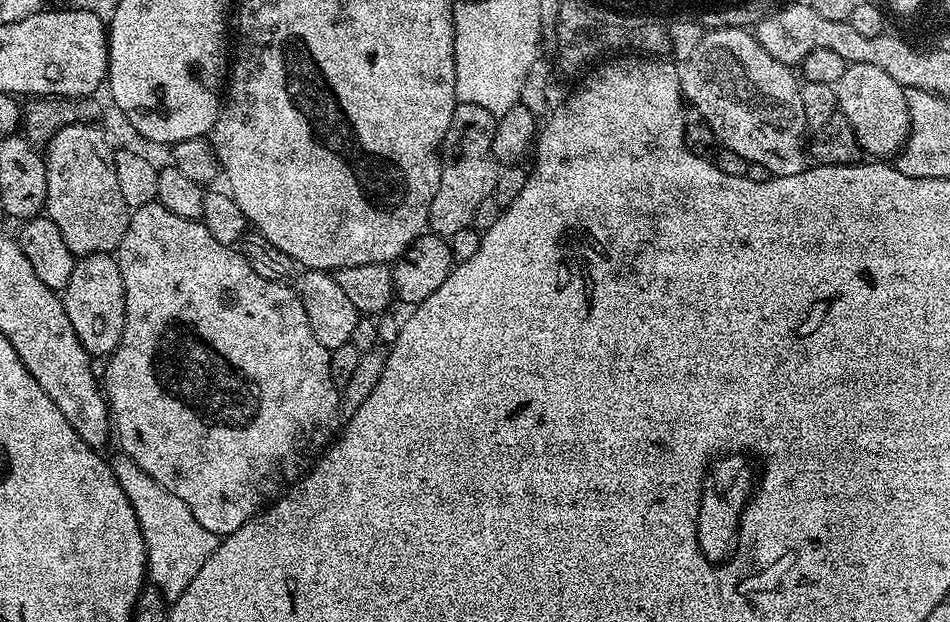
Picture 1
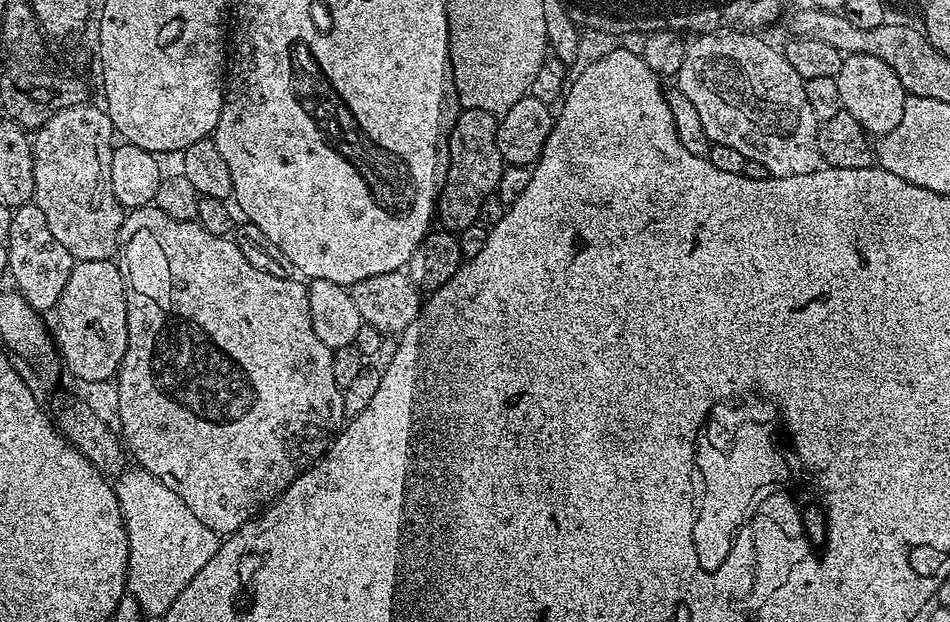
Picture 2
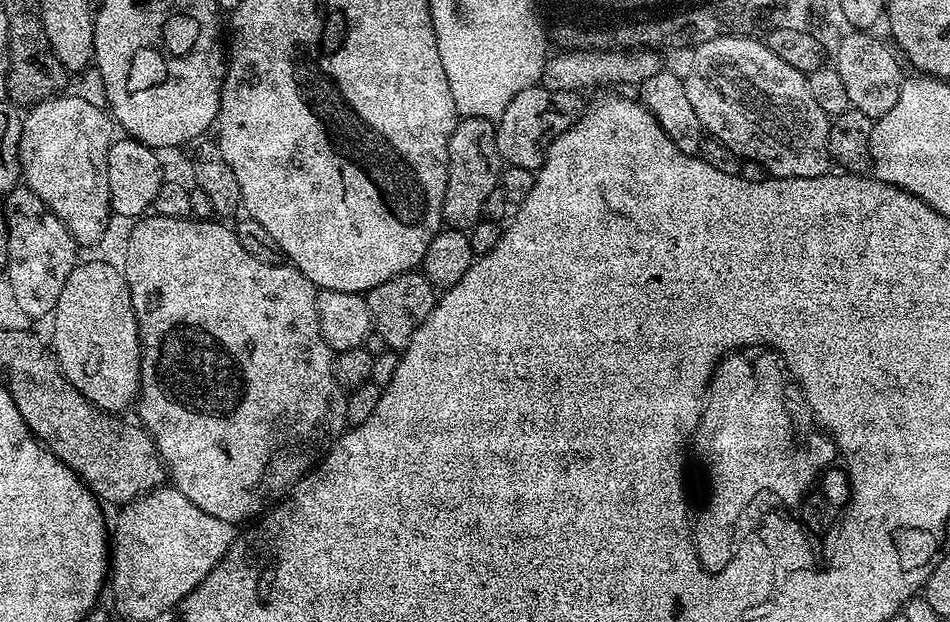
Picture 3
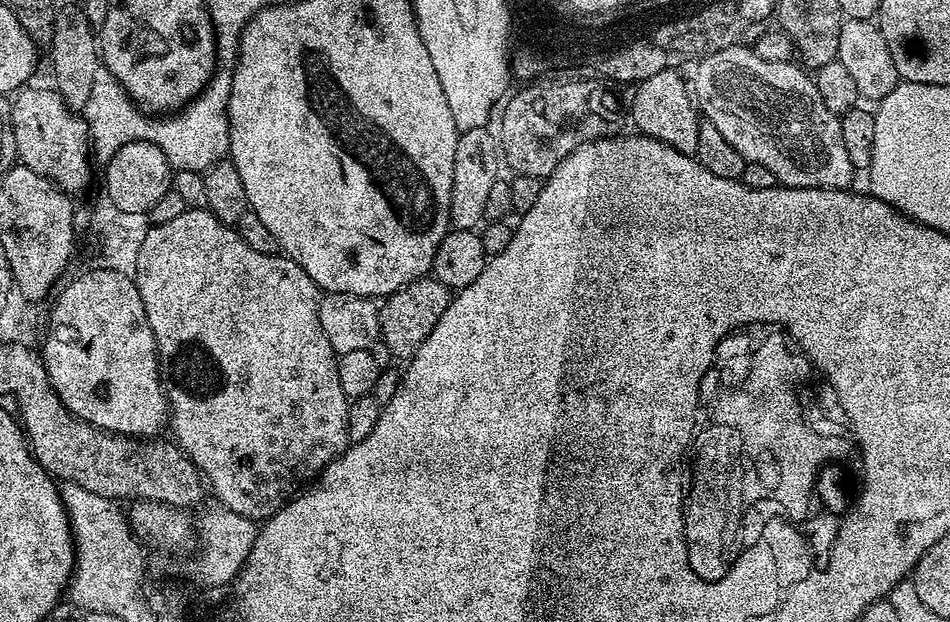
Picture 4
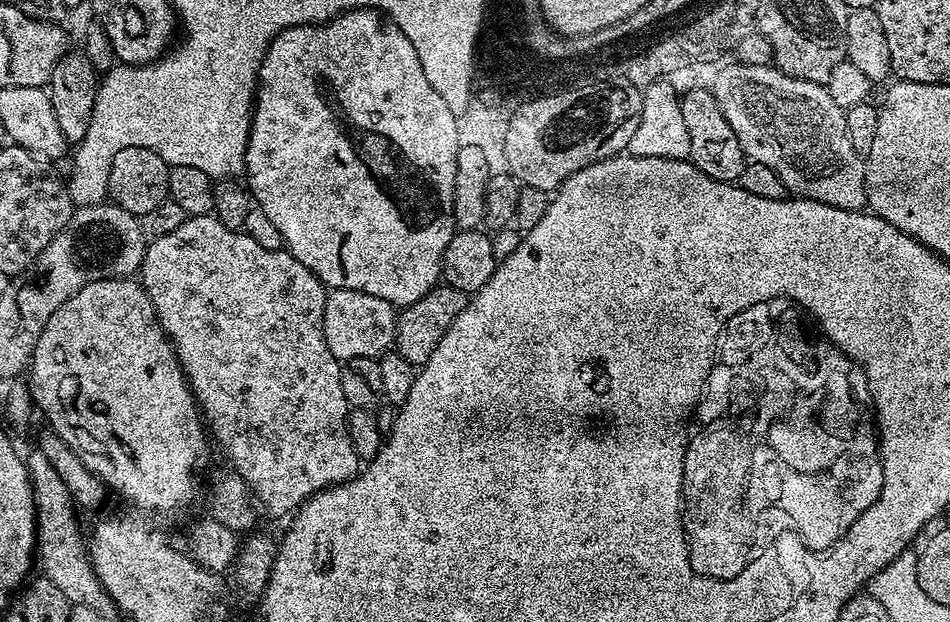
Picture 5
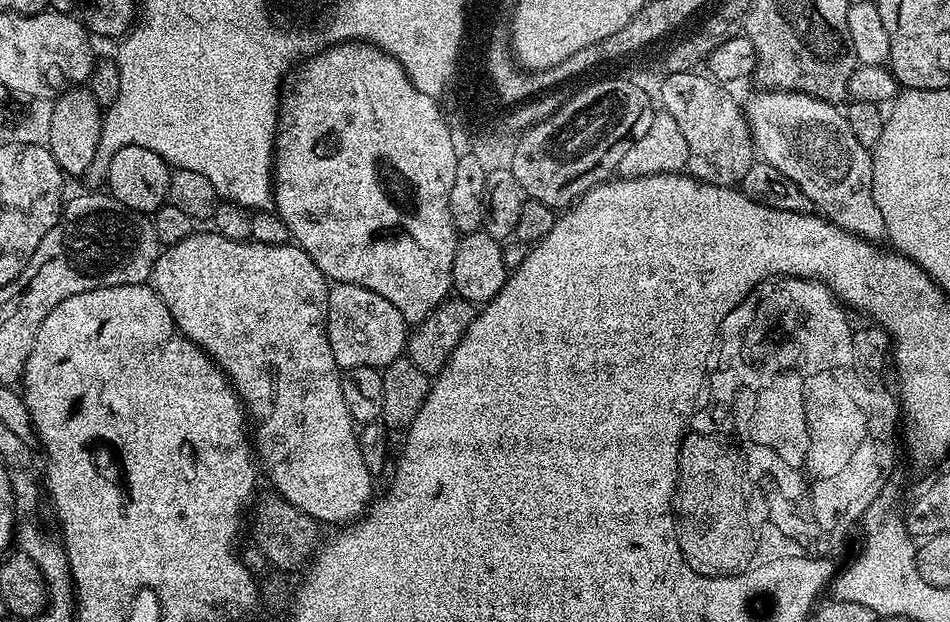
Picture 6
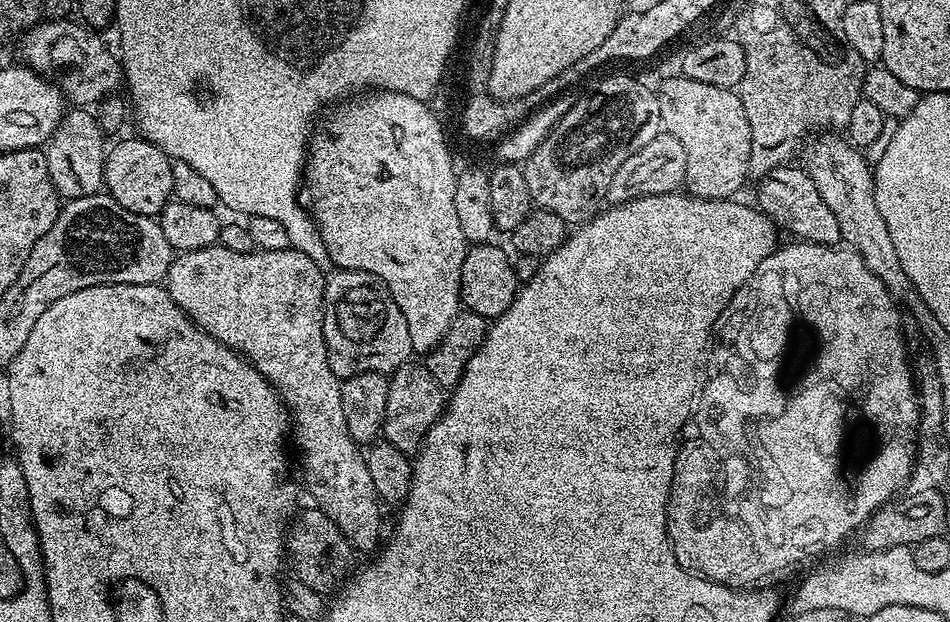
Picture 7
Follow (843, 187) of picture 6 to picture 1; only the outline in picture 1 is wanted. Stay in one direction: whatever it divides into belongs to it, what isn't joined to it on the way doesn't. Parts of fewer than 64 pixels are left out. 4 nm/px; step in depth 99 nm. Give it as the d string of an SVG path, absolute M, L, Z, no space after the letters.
M749 29L705 31L698 50L683 61L678 84L683 99L702 114L723 147L742 154L748 163L766 166L774 174L787 173L796 166L791 164L799 162L810 132L806 110L802 110L801 81L789 65L770 58Z

